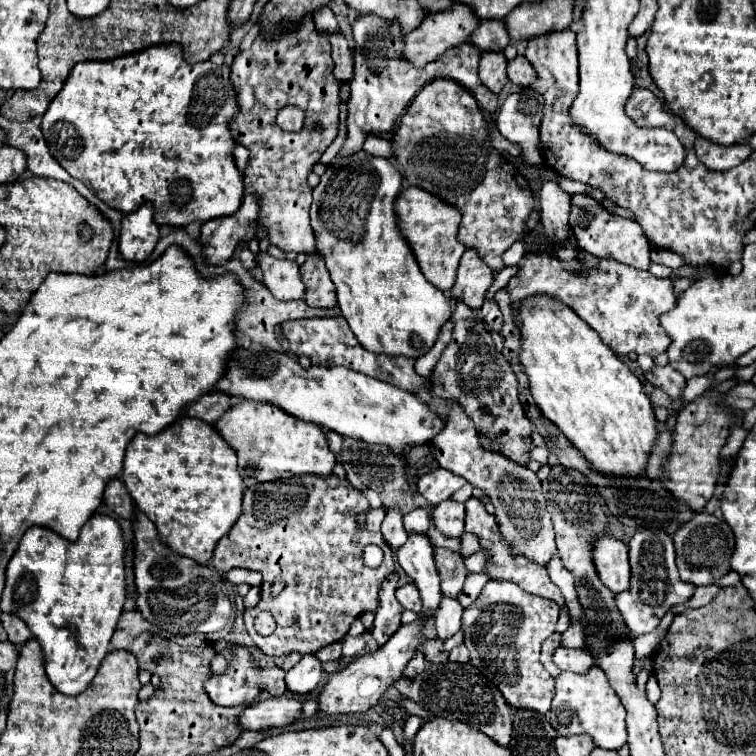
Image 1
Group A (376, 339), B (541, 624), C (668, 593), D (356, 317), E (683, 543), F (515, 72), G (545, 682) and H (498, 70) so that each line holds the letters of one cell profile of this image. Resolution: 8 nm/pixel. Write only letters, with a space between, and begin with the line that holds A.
A D
B G
C
E
F
H

